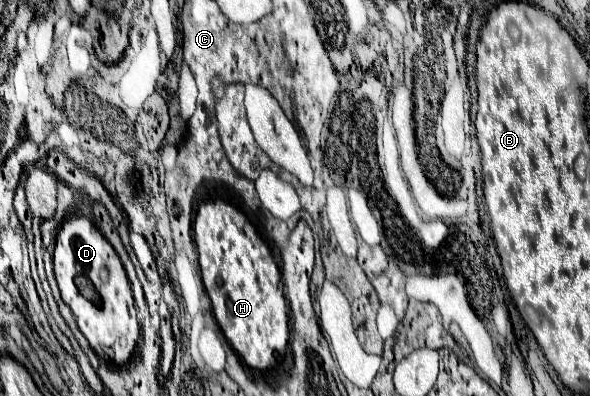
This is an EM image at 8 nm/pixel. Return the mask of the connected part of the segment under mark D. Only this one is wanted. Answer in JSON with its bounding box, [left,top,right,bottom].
[53,216,139,364]

